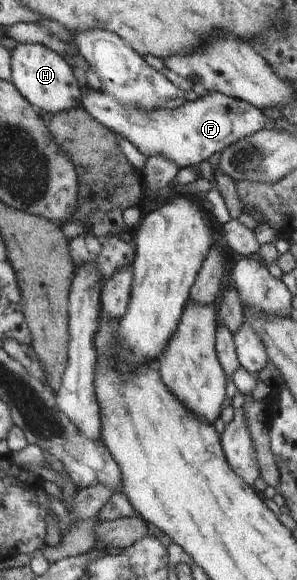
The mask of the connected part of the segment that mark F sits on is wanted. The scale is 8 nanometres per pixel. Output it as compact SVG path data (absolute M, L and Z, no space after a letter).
M89 85L87 87L81 89L81 106L94 119L127 139L147 159L160 156L177 165L179 169L198 166L217 151L260 131L268 119L261 109L251 103L220 92L198 97L193 102L187 101L179 108L156 108L152 111L132 104L125 106L106 90L96 90Z

